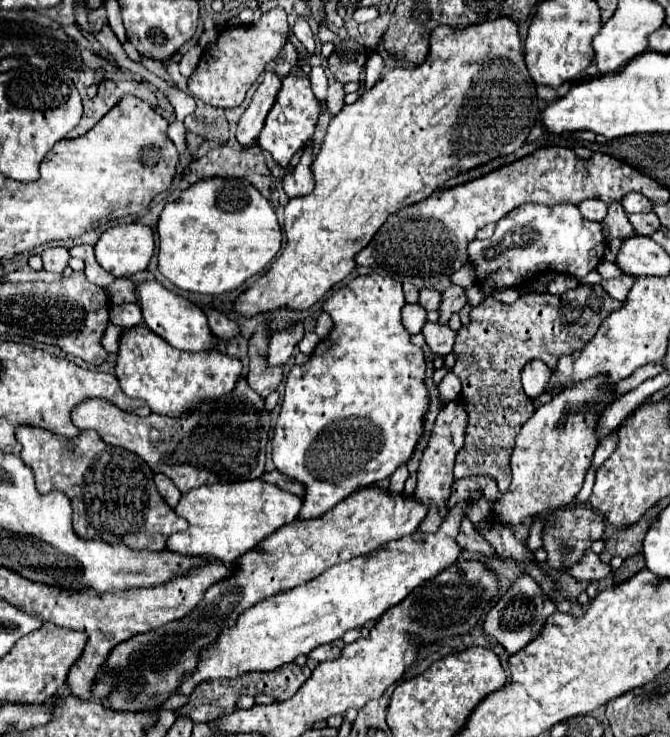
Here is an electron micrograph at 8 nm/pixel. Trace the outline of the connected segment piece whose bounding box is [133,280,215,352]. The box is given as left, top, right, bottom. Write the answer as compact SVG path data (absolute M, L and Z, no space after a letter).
M143 280L135 284L135 296L137 306L141 306L141 316L145 326L149 326L155 334L159 334L163 340L167 340L173 348L185 350L185 352L201 352L215 348L215 338L207 326L207 318L201 308L191 304L187 298L181 298L173 290L165 288L157 280Z

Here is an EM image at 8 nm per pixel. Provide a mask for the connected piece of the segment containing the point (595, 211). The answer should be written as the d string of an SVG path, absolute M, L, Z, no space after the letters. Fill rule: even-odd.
M587 200L579 204L579 210L583 214L583 218L591 220L591 222L603 222L605 214L607 214L607 204L599 202L599 200Z

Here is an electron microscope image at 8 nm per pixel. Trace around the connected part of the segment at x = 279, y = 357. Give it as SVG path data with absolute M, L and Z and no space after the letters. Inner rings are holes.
M293 322L287 324L283 330L277 330L271 336L271 344L269 344L269 364L277 366L277 364L285 364L287 358L293 354L295 346L301 342L305 334L305 328L301 322Z

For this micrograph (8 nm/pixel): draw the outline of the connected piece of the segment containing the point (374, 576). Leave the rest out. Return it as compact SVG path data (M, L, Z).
M465 504L455 506L449 510L435 534L421 534L417 530L381 546L373 556L367 554L341 562L293 590L257 602L257 606L251 606L237 618L237 626L229 626L213 646L205 646L205 650L201 650L197 668L183 674L177 694L191 696L201 682L231 680L247 672L271 672L293 662L299 654L307 656L315 646L341 638L351 628L381 618L385 610L397 606L397 602L401 602L413 588L435 578L435 574L457 560L461 548L457 546L455 536L463 516Z

